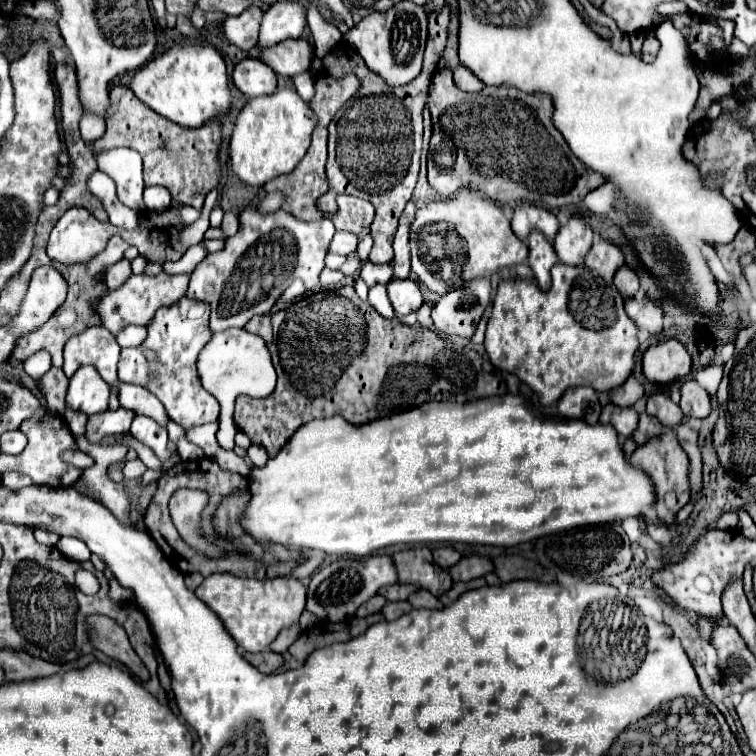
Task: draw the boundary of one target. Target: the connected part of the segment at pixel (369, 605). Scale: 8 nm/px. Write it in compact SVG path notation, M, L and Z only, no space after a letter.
M374 595L370 601L366 601L358 611L356 611L356 617L366 617L366 615L372 615L372 613L378 613L382 611L382 607L386 605L386 599L382 595Z

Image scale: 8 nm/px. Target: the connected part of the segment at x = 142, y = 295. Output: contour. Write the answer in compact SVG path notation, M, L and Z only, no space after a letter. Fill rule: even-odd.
M160 273L160 275L132 275L120 289L116 291L108 291L98 303L96 303L96 311L102 317L102 325L116 337L116 333L120 333L120 329L124 329L124 325L142 325L148 327L152 323L152 317L156 315L156 311L160 307L170 307L176 301L180 301L186 295L188 289L188 273L182 275L168 275L168 273Z

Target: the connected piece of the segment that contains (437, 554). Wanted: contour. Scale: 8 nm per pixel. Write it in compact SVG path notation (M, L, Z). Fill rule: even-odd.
M442 547L434 551L434 561L442 567L442 569L450 569L454 563L458 563L462 559L462 555L450 547Z

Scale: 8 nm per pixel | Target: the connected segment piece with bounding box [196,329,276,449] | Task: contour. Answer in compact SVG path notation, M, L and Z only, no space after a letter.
M226 329L222 333L214 333L212 339L198 355L198 375L208 393L212 393L222 411L220 411L220 429L218 429L218 445L222 449L234 449L236 427L232 425L234 399L238 395L248 397L268 397L276 387L276 371L268 353L268 347L262 337L248 333L246 329Z

